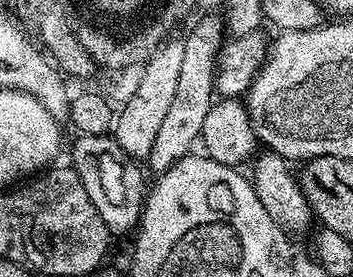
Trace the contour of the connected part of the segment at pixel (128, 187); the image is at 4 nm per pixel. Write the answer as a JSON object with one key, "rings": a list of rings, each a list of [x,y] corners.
{"rings":[[[86,135],[75,137],[74,147],[70,150],[72,169],[78,173],[84,184],[84,192],[96,204],[96,212],[100,212],[100,220],[110,230],[111,235],[133,235],[142,220],[142,207],[148,193],[148,182],[142,179],[135,163],[122,153],[122,149],[113,137],[102,135]]]}

